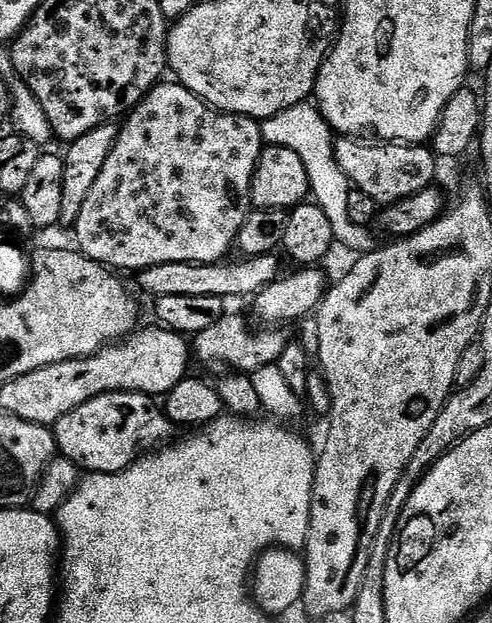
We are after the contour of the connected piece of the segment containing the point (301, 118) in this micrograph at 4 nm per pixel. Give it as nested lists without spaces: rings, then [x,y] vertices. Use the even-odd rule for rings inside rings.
[[[306,100],[279,112],[275,116],[264,119],[261,122],[262,143],[270,146],[282,146],[291,148],[291,152],[299,155],[303,160],[303,168],[307,168],[307,180],[309,181],[309,193],[312,201],[323,208],[327,221],[331,223],[331,232],[338,243],[341,242],[349,250],[360,251],[361,234],[363,228],[347,216],[347,196],[351,189],[347,176],[343,176],[343,168],[335,160],[333,144],[335,141],[334,131],[329,129],[327,120],[312,101]]]

